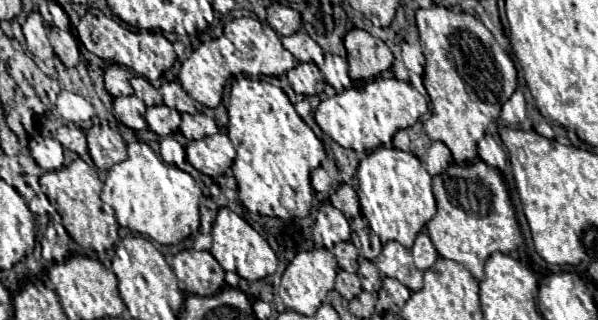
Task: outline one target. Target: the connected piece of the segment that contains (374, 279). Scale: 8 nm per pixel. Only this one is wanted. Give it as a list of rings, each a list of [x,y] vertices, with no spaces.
[[[360,258],[360,268],[358,268],[358,276],[362,282],[362,288],[370,294],[378,294],[378,290],[382,288],[382,276],[378,272],[378,266],[366,258]]]

